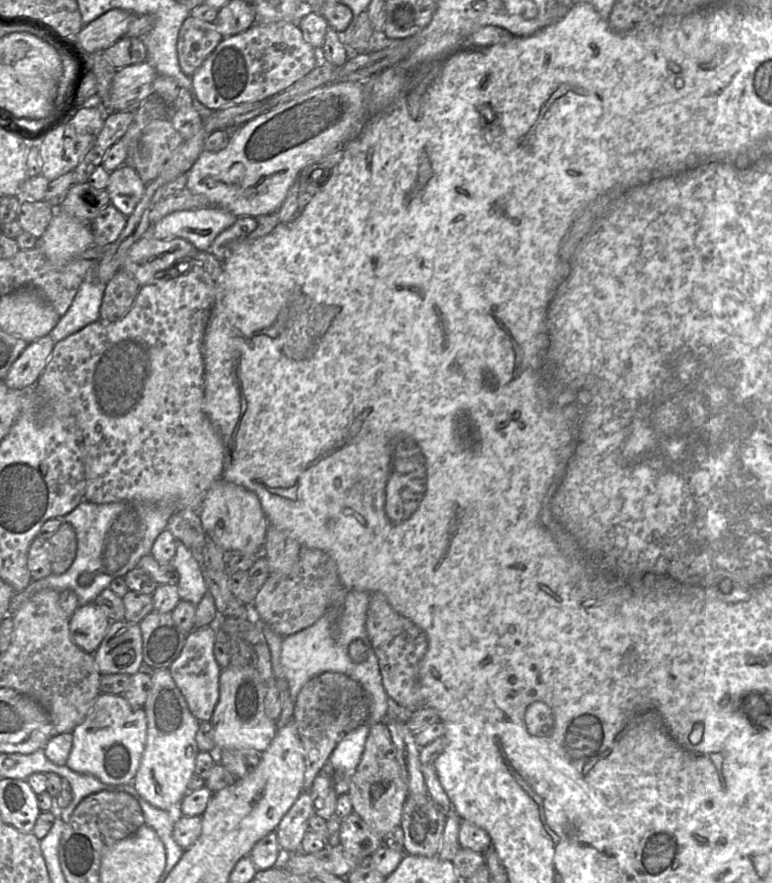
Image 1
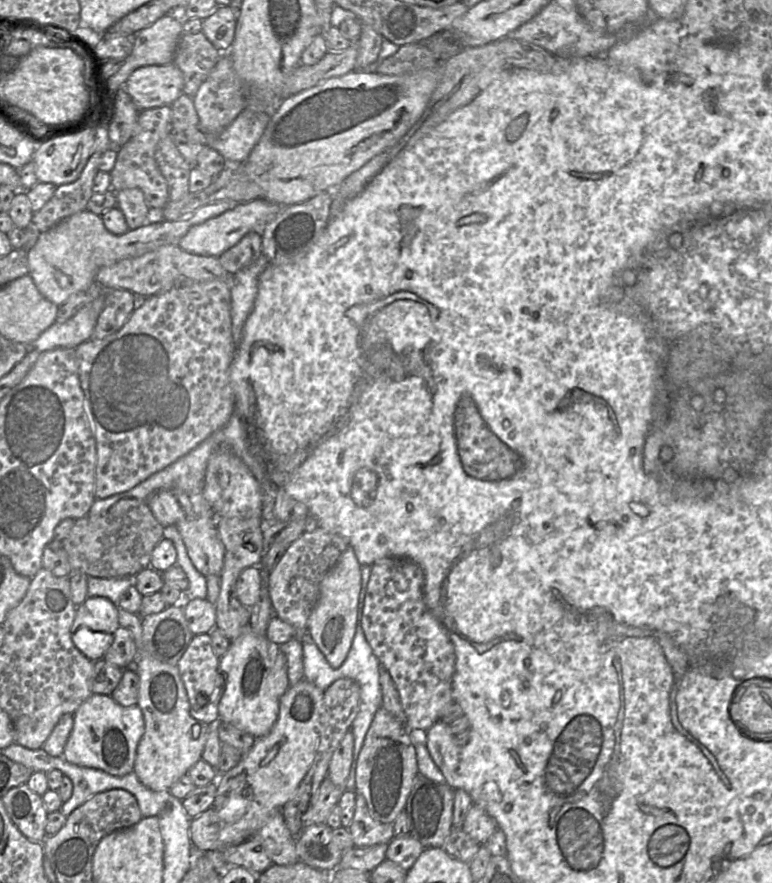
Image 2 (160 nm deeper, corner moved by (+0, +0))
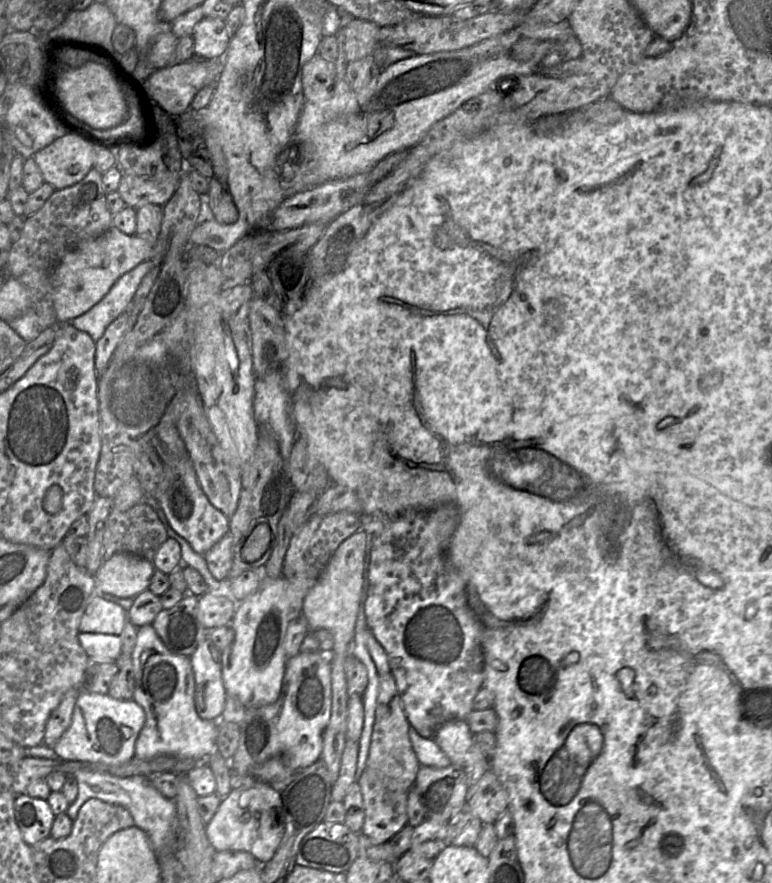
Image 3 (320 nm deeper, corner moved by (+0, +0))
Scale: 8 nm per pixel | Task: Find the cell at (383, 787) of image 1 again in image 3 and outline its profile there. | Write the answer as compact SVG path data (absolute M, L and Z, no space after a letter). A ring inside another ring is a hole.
M392 673L379 676L375 723L366 766L381 773L386 778L388 790L393 792L409 791L421 766L409 739L409 727Z

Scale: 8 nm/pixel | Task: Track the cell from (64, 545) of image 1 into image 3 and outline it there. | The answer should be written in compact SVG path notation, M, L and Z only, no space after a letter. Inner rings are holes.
M140 503L127 511L112 509L106 521L103 536L103 561L117 553L126 553L153 562L162 544L169 538L155 510L146 503Z

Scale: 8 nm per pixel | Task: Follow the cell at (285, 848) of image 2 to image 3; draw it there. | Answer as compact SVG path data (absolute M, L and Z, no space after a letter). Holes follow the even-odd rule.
M232 773L232 789L223 797L213 818L205 826L206 836L216 852L246 851L251 853L259 864L266 864L275 855L284 835L284 814L281 793L270 784L253 776L236 777Z

